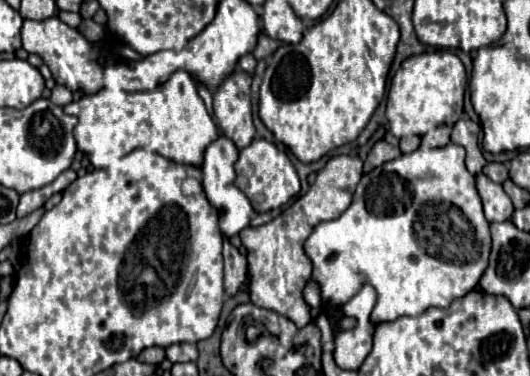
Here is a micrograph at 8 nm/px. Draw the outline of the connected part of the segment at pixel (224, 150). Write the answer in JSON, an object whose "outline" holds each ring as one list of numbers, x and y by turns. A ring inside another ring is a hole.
{"outline":[[220,135,208,149,204,155,204,165,202,165,202,175,204,175,204,191,206,197,210,201,210,205,218,211,218,227,222,231,224,237,232,237,238,235,244,227,250,225,250,217,254,215,252,205,248,203,248,197,238,189,232,187,232,179,236,179,236,171,234,171,234,163,236,163,236,155,238,149,234,147,234,143,230,139,226,139,224,135]]}

